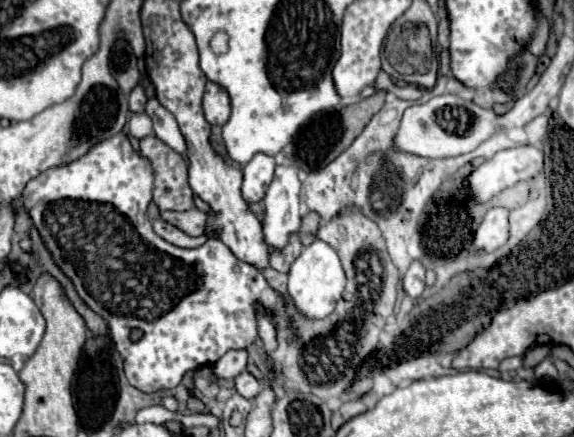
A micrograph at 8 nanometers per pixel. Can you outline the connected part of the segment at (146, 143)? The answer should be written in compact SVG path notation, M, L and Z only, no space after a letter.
M155 135L141 139L141 155L153 165L155 185L153 201L161 211L187 211L193 207L191 187L187 183L187 165L183 157Z

